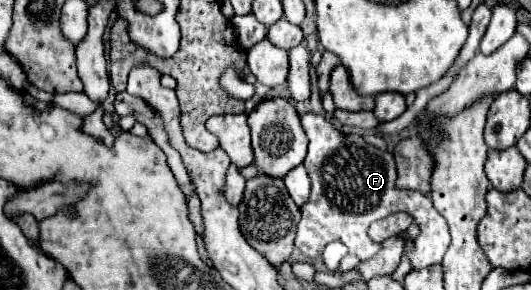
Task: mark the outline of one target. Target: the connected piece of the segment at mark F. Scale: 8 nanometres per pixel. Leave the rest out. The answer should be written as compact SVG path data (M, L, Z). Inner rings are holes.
M318 113L302 115L302 127L308 135L304 167L312 181L312 193L300 207L302 219L296 233L296 249L300 253L310 259L318 259L328 243L340 241L348 247L350 255L356 255L362 261L370 259L376 255L380 245L368 239L368 225L396 211L406 211L414 217L414 223L420 225L420 235L414 239L414 253L410 257L414 269L440 263L450 243L448 223L434 209L428 195L396 187L396 163L392 153L366 143L358 133L342 133L330 119Z

